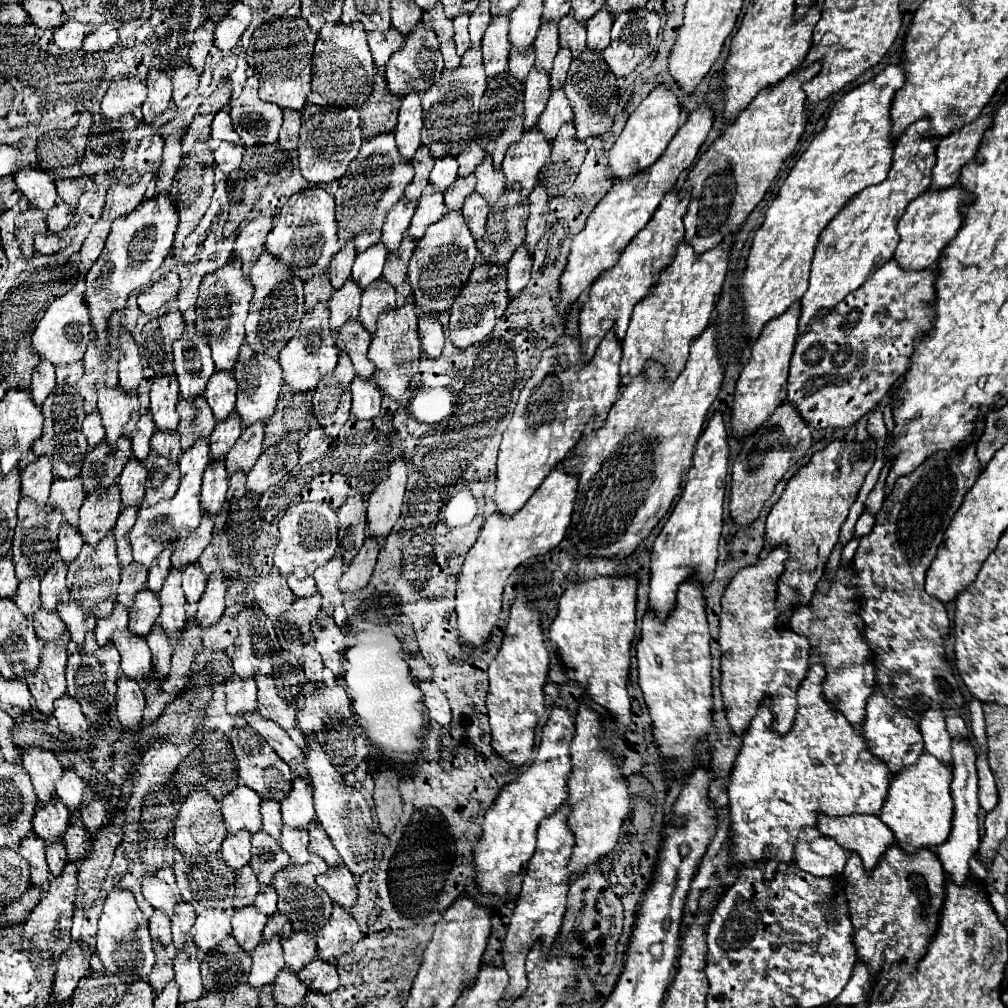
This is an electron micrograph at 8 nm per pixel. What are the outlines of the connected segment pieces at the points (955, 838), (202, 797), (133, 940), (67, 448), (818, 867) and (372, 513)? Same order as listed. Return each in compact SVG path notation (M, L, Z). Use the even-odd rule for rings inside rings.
M954 738L952 740L952 768L954 768L954 780L952 780L952 798L954 798L954 824L948 840L936 848L936 854L946 870L948 876L956 884L962 884L970 876L968 860L980 846L980 834L978 834L978 820L976 812L980 808L978 804L978 776L976 776L976 750L968 738Z
M204 790L190 792L190 796L182 804L180 814L176 818L176 824L174 824L174 844L176 844L176 850L184 852L186 856L194 856L194 860L196 860L196 858L202 858L202 856L216 854L220 850L224 838L226 838L226 824L222 820L220 802L214 800ZM184 832L188 832L188 834L184 834Z
M114 888L106 902L102 916L98 920L98 940L96 940L96 954L104 964L108 974L118 976L124 984L130 984L136 978L148 978L154 968L154 952L152 940L148 936L148 920L142 916L134 896L128 890Z
M56 386L52 394L46 398L46 402L42 404L42 414L44 414L44 428L42 428L42 436L36 440L36 446L32 446L34 456L48 456L52 460L54 480L76 478L86 458L86 442L84 436L80 434L80 426L86 414L76 386Z
M812 826L800 830L794 850L794 862L800 866L800 870L814 876L838 878L844 870L846 860L848 852L834 838L824 838L824 834Z
M402 458L390 466L390 474L384 482L376 486L376 490L368 498L366 510L366 534L370 538L382 540L390 534L394 524L400 518L404 488L406 488L406 462Z

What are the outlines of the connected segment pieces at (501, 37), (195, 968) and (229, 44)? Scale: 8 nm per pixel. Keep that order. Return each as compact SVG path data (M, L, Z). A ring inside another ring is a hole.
M494 18L482 38L486 78L494 78L508 68L508 18Z
M188 938L186 948L176 954L174 958L174 972L176 972L176 984L178 984L178 1002L186 1004L190 1000L198 1000L204 994L202 980L200 980L200 964L196 960L196 946L192 938Z
M238 2L228 14L226 18L218 24L216 32L214 32L214 42L220 50L230 52L238 40L242 38L242 34L246 32L248 24L252 20L252 8L248 8L246 4Z

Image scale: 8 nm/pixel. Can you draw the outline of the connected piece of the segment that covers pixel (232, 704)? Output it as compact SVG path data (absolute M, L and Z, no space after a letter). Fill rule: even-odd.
M232 676L230 680L224 682L224 692L226 692L226 710L230 716L246 716L254 714L258 706L258 696L256 696L256 682L254 678L238 678Z

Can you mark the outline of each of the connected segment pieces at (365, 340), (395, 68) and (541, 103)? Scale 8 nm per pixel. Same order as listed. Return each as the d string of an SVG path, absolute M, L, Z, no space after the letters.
M346 322L340 332L338 332L338 340L336 346L340 352L346 352L354 364L356 376L362 380L370 380L374 374L374 366L372 362L366 358L368 346L370 346L370 334L364 330L364 326L360 326L360 322Z
M418 26L412 34L406 36L406 42L404 46L392 54L390 62L386 64L386 82L388 82L388 90L394 94L394 96L408 96L410 92L416 92L416 94L424 94L426 90L430 90L432 82L436 82L440 78L444 70L444 64L442 64L442 54L440 54L440 42L436 38L436 34L432 34L432 30L424 30L422 26Z
M532 68L532 74L528 74L528 82L524 82L524 130L534 128L538 116L544 112L548 96L548 74L540 74L540 70Z

